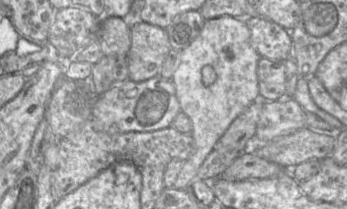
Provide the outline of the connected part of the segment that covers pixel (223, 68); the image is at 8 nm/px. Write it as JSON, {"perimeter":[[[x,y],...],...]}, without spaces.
{"perimeter":[[[231,16],[205,20],[199,35],[180,51],[179,63],[171,81],[175,86],[181,111],[192,122],[194,151],[183,163],[174,188],[185,189],[196,179],[202,163],[218,145],[230,124],[260,99],[257,77],[260,58],[251,43],[250,30],[245,20]]]}

